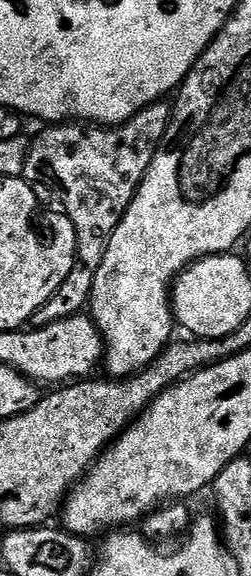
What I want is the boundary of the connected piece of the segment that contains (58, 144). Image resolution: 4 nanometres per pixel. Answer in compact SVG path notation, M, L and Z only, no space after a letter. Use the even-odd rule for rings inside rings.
M158 102L135 114L125 124L98 126L88 122L66 122L46 127L32 137L24 179L34 186L46 184L65 199L64 215L75 226L77 235L76 268L55 295L33 315L32 323L54 324L86 311L95 274L103 266L107 246L137 196L137 187L149 173L153 153L161 147L169 129L171 108Z

